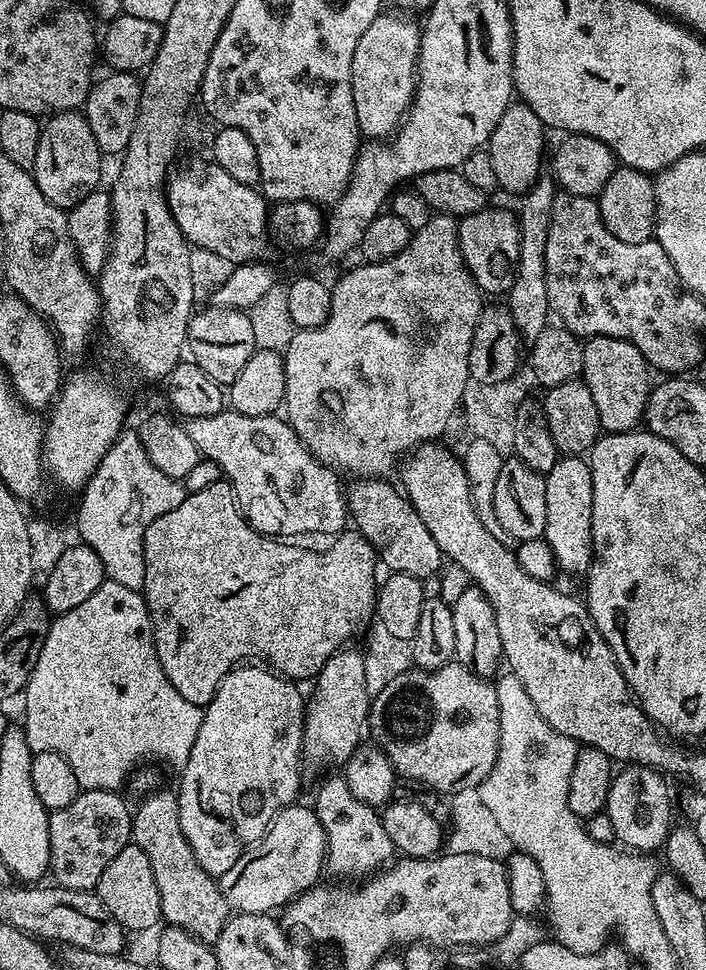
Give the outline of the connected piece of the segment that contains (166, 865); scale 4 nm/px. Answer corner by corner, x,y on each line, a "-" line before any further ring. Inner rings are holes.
153,790
143,797
140,805
135,805
132,812
132,838
131,843
136,844
146,854
150,862
150,870
154,870
154,882
158,885
158,898
160,899
160,914
165,925
173,924
186,930
192,936
197,936
204,944
215,945
218,934
222,934
222,926
230,918
230,909
226,898
222,894
217,877
210,875
194,858
190,844
186,842
186,834
182,834
180,821
180,797
175,791
160,792

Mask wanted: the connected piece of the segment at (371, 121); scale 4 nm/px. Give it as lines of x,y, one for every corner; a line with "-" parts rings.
381,14
358,38
352,63
354,114
361,133
368,138
388,138
400,127
416,95
416,63
420,57
421,25
411,15

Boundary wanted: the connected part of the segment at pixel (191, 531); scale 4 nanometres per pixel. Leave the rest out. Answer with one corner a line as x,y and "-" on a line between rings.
223,478
210,486
206,486
206,490
187,493
184,500
178,502
178,506
174,506
174,510
170,510
170,514
162,514
158,518
154,518
154,522
150,522
150,526
144,535
146,582
142,589
142,595
148,603
154,646
162,670
174,686
174,690
178,690
178,694
182,694
182,698
186,698
186,702
206,706
214,698
216,688
222,682
224,675
232,671
241,662
251,661
248,660
251,656
256,659
253,661
263,662
271,671
293,682
311,681
321,666
351,641
348,639
355,632
361,631
360,633
363,633
372,624
378,591
378,575
376,576
378,557
376,549
369,544
366,537
355,530
345,530
329,543
332,545
325,552
311,552
308,548
295,548
292,544
295,543
285,542
283,539
271,536
263,536
260,532
255,532
249,526
248,521
241,516
240,510
236,506
232,487

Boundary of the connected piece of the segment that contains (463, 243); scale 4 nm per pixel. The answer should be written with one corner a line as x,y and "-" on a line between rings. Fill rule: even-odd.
485,206
478,214
470,214
459,221
460,252
464,255
464,264
474,282
480,287
481,293
500,292
507,294
516,277
518,266
518,246
520,245
520,221
515,211
507,212
504,208

